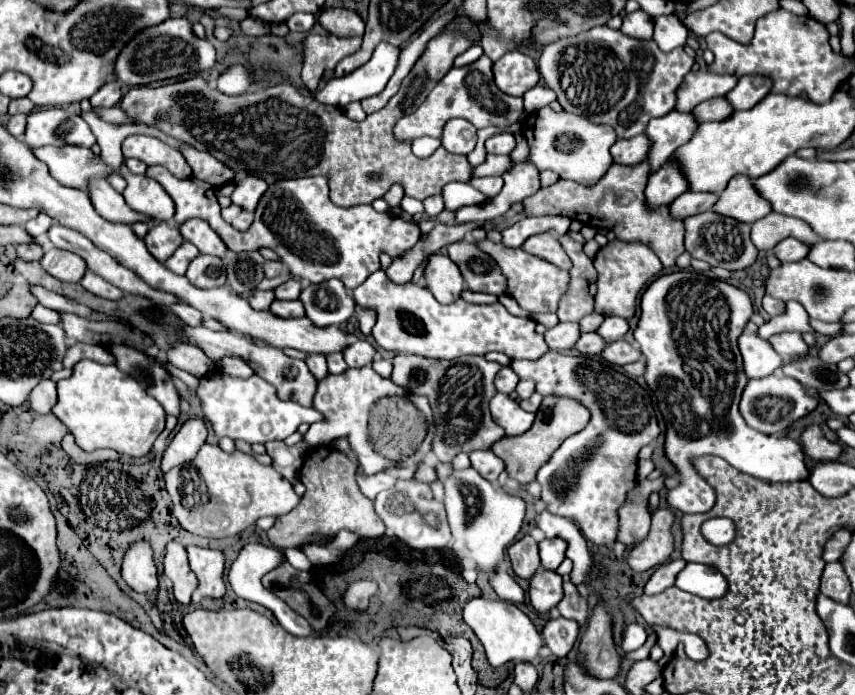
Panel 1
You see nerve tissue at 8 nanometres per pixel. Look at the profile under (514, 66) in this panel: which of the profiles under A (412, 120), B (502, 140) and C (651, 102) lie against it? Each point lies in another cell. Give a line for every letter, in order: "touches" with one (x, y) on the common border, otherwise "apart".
A: touches (499, 88)
B: apart
C: touches (537, 69)

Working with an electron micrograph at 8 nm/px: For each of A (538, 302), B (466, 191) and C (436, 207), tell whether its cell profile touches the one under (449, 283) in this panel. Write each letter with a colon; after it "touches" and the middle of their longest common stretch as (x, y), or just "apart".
A: apart
B: apart
C: apart

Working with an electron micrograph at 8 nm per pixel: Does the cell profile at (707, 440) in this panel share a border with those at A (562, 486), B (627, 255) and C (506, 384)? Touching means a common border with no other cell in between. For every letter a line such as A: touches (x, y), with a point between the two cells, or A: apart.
A: touches (652, 399)
B: touches (652, 282)
C: apart

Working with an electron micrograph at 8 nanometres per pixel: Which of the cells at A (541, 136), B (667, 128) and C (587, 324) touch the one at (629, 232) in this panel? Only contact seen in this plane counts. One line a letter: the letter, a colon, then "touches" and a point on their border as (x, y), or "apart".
A: touches (586, 184)
B: touches (648, 166)
C: apart

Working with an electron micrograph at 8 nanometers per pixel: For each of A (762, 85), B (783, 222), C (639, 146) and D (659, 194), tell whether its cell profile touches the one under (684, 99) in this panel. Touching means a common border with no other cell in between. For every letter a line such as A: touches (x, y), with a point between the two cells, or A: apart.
A: touches (733, 87)
B: apart
C: apart
D: apart

